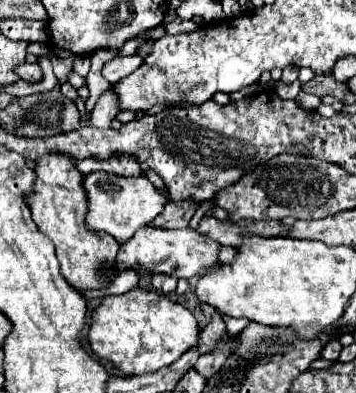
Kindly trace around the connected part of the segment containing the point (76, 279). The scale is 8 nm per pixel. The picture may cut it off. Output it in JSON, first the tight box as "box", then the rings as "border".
{"box":[26,154,120,292],"border":[[[48,154],[46,158],[36,160],[36,180],[34,190],[26,196],[28,206],[32,210],[34,222],[42,234],[46,234],[54,246],[56,256],[60,262],[60,272],[66,278],[66,282],[84,292],[90,288],[106,288],[110,278],[98,276],[98,266],[114,262],[120,244],[110,238],[110,234],[98,234],[94,230],[86,230],[86,210],[88,210],[88,198],[84,192],[84,174],[78,172],[76,162],[72,158],[66,158],[62,154]]]}

